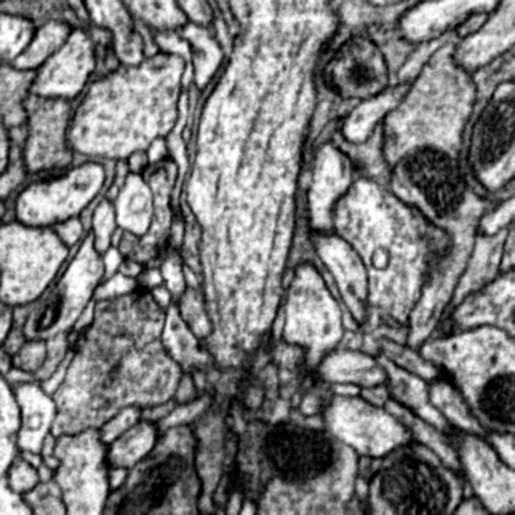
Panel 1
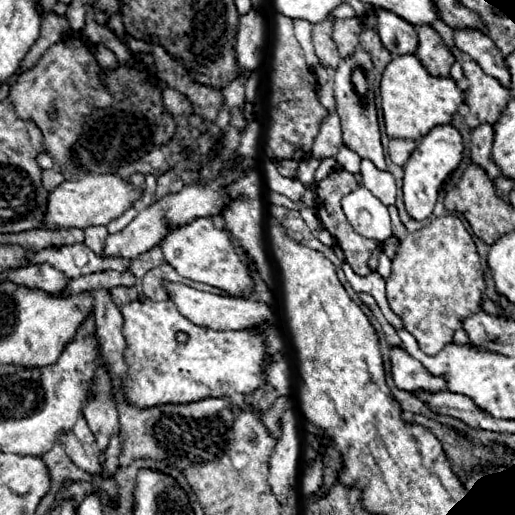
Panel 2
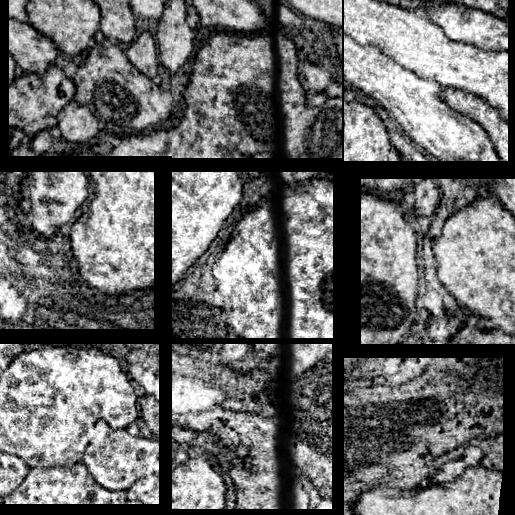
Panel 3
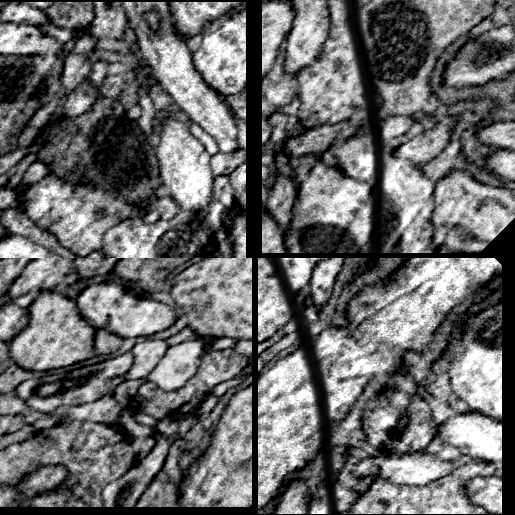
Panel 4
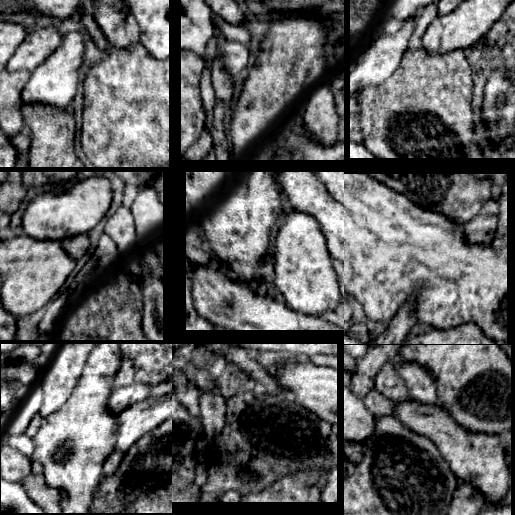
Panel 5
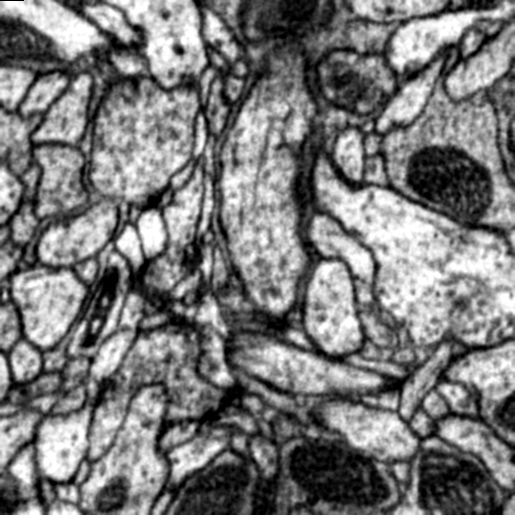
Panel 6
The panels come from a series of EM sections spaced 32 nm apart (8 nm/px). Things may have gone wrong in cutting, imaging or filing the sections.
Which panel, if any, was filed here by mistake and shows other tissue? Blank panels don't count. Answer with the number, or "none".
3

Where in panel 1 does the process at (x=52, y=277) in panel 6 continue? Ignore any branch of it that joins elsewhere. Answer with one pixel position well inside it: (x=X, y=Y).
(x=28, y=258)

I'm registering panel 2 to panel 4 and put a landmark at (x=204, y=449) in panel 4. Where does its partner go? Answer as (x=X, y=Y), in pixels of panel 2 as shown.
(x=279, y=231)

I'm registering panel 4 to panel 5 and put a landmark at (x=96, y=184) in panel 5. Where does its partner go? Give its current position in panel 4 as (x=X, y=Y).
(x=162, y=311)

